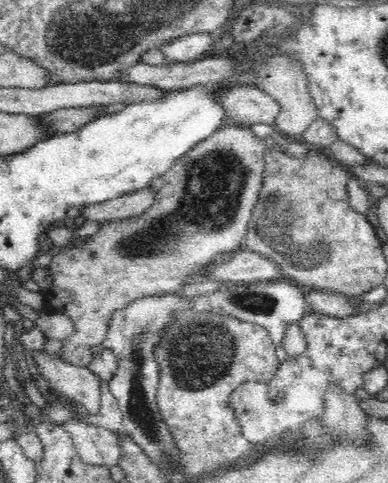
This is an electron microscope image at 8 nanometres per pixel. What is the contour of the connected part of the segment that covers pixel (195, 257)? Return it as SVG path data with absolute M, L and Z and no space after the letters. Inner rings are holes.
M228 122L219 130L215 131L215 134L209 136L209 138L199 141L187 154L181 156L179 160L175 160L175 164L173 164L163 176L153 178L149 187L155 191L156 201L144 214L102 224L99 232L91 236L87 242L75 244L69 248L58 249L52 253L49 270L53 274L53 285L49 291L41 292L45 301L41 312L65 314L72 319L76 327L74 335L70 336L65 342L62 342L63 348L58 353L58 356L61 356L62 360L65 360L68 364L79 366L80 368L88 368L89 364L91 364L91 360L94 358L94 355L91 353L91 348L101 345L105 338L107 338L109 318L113 316L115 310L123 310L129 302L149 296L176 293L185 285L185 282L187 282L191 276L196 277L196 274L201 272L203 268L211 266L213 260L216 260L215 256L223 256L227 253L234 254L243 248L247 238L249 222L251 221L253 210L257 204L257 196L259 196L259 190L261 190L261 186L263 186L263 176L265 176L265 148L266 144L262 139L257 137L247 126L239 126L236 123Z

